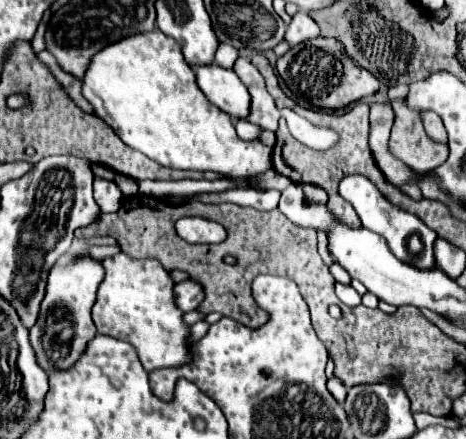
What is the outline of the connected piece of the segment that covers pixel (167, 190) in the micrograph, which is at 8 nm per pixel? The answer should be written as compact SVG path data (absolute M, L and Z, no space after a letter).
M140 181L142 195L156 195L156 197L172 197L172 195L192 195L192 193L206 193L206 191L224 191L232 189L228 181Z

